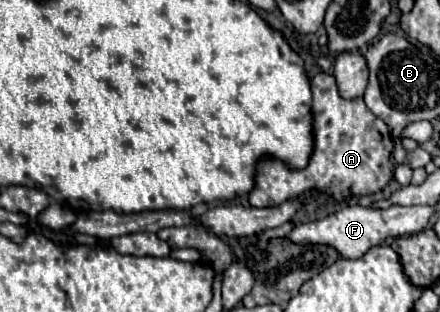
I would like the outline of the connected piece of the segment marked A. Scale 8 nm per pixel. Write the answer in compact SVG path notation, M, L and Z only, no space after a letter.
M318 73L310 79L312 89L312 135L314 149L304 169L292 169L276 157L262 157L256 163L254 189L248 193L252 207L274 207L308 189L318 189L338 201L352 195L372 195L392 181L394 167L388 157L392 137L388 127L370 113L364 99L342 99L332 75Z

